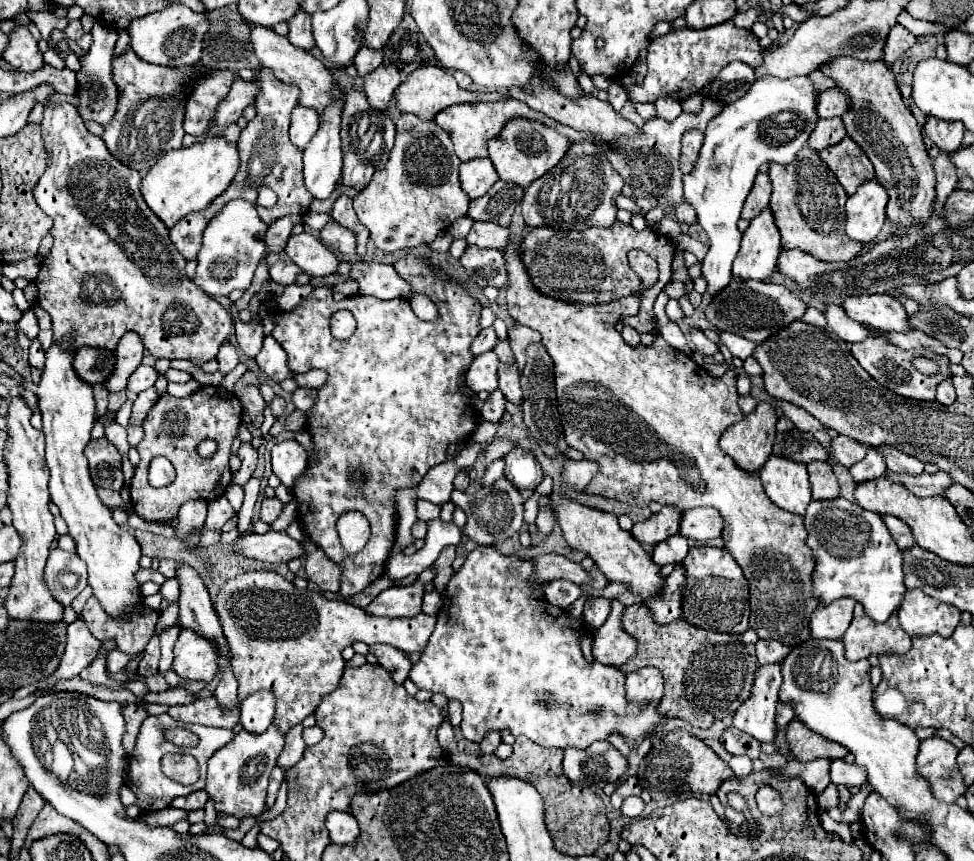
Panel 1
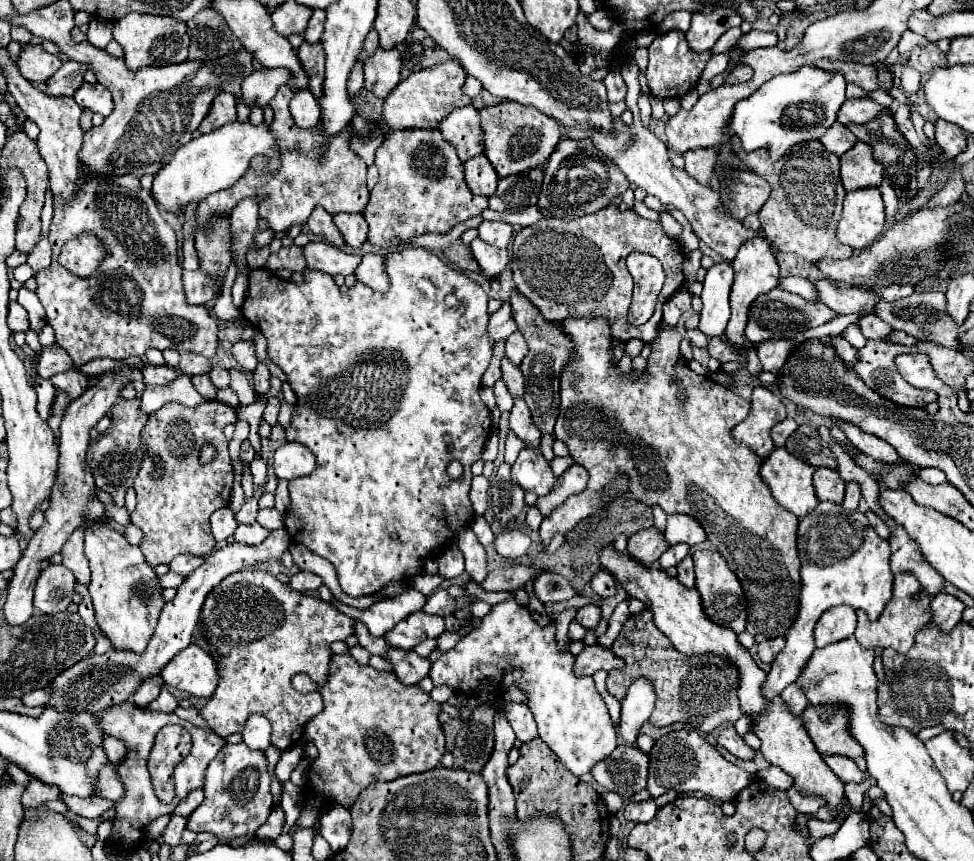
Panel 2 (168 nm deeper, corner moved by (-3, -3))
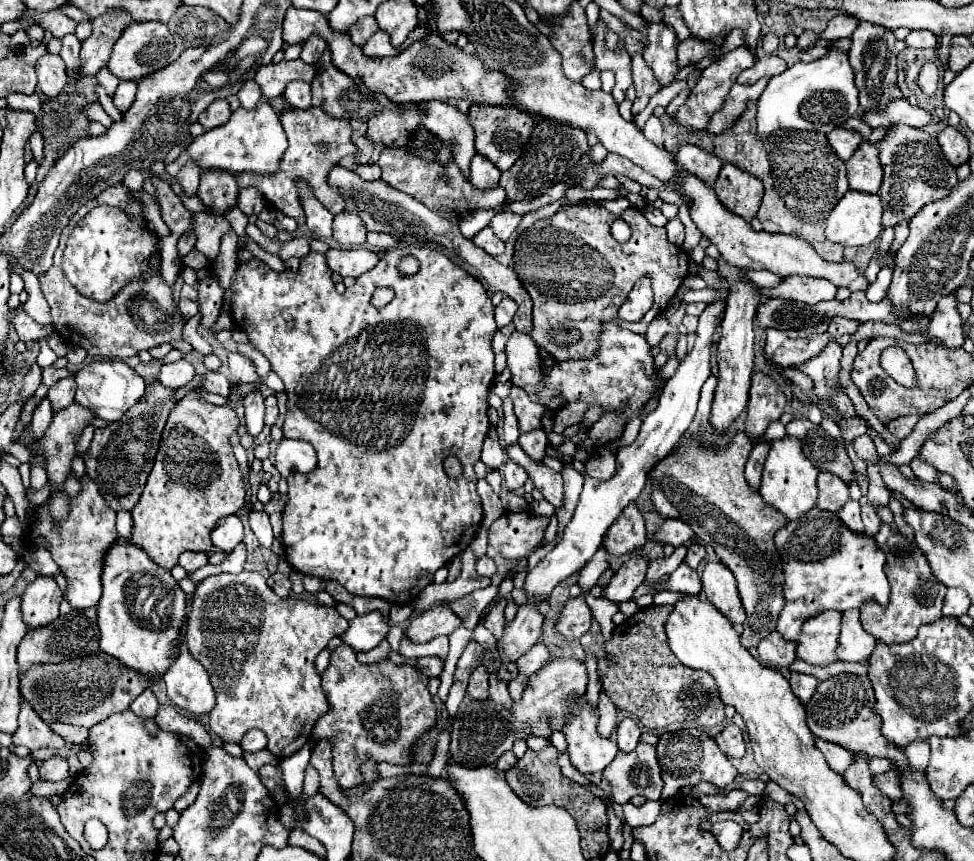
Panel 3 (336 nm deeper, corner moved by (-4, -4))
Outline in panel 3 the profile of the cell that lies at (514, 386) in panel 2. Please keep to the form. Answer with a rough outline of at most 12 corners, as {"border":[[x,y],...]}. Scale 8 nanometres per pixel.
{"border":[[513,387],[519,433],[543,429],[543,405],[531,401],[519,387]]}

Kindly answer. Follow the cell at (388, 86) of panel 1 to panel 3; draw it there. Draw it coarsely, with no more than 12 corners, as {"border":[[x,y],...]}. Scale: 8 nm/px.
{"border":[[385,31],[373,33],[363,45],[371,57],[391,57],[399,51]]}

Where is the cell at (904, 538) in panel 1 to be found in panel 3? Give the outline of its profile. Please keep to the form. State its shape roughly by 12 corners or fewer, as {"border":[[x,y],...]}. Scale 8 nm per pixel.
{"border":[[869,503],[861,505],[861,517],[869,535],[879,531],[881,519]]}

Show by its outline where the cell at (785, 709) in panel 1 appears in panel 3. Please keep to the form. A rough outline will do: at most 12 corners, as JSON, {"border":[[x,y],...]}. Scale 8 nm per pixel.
{"border":[[791,673],[789,685],[805,705],[815,693],[813,675]]}

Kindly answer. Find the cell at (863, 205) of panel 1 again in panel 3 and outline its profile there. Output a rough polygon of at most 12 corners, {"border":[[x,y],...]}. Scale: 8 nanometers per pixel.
{"border":[[847,191],[825,237],[843,247],[881,233],[877,195]]}

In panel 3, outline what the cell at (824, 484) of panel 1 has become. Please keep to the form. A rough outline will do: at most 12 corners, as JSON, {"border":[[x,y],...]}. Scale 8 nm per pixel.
{"border":[[831,473],[817,477],[817,507],[837,513],[849,485]]}

